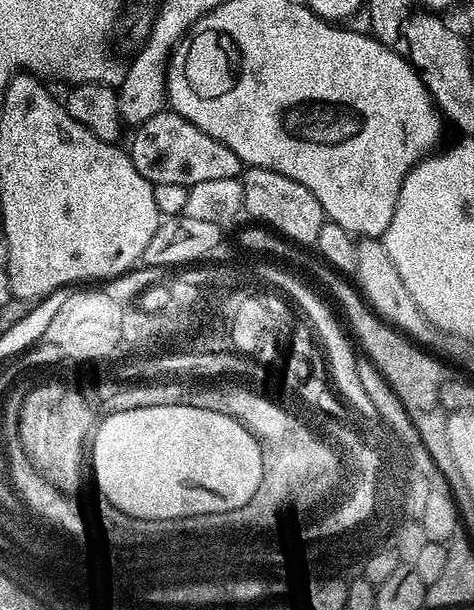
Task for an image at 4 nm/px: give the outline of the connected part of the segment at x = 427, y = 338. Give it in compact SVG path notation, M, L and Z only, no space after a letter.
M377 238L362 239L356 245L357 268L354 277L357 281L358 289L361 291L366 303L383 319L384 322L394 326L396 330L402 330L408 338L427 348L435 348L441 339L440 331L431 325L431 321L424 316L421 308L409 296L409 288L405 288L405 280L401 280L401 272L393 264L389 252L384 248L382 241Z

